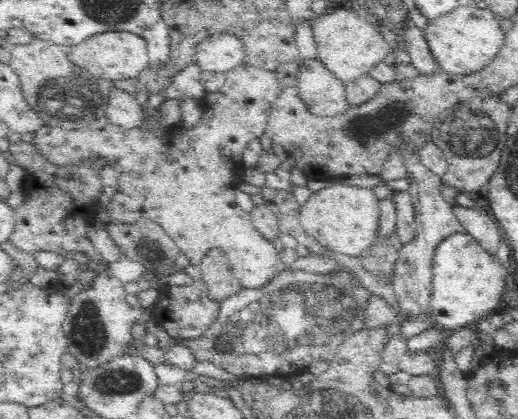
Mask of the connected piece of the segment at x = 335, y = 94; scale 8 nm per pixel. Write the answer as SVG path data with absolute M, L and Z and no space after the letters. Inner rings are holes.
M320 58L304 60L298 73L298 89L309 111L315 115L334 116L351 106L346 99L346 87Z

